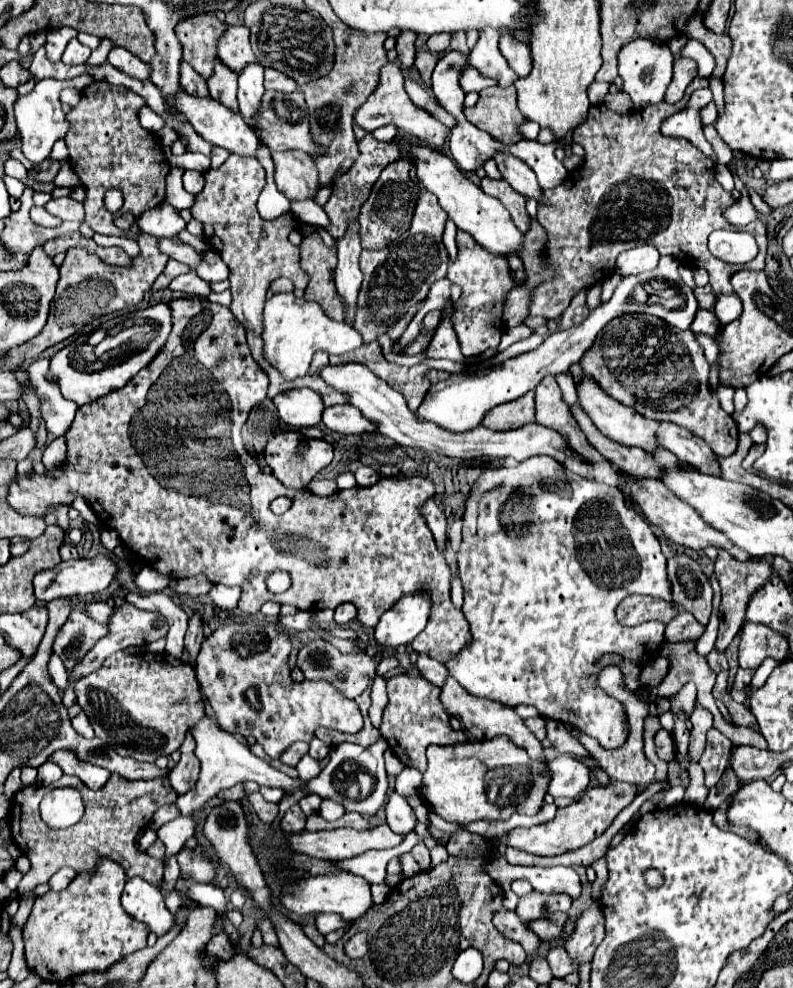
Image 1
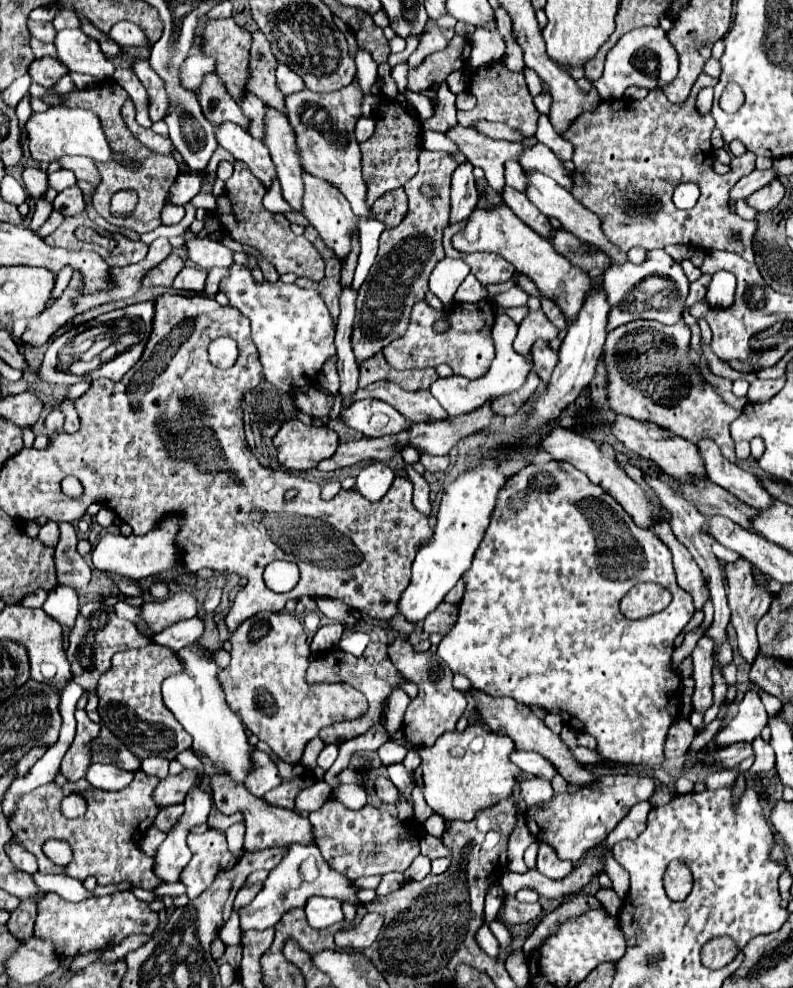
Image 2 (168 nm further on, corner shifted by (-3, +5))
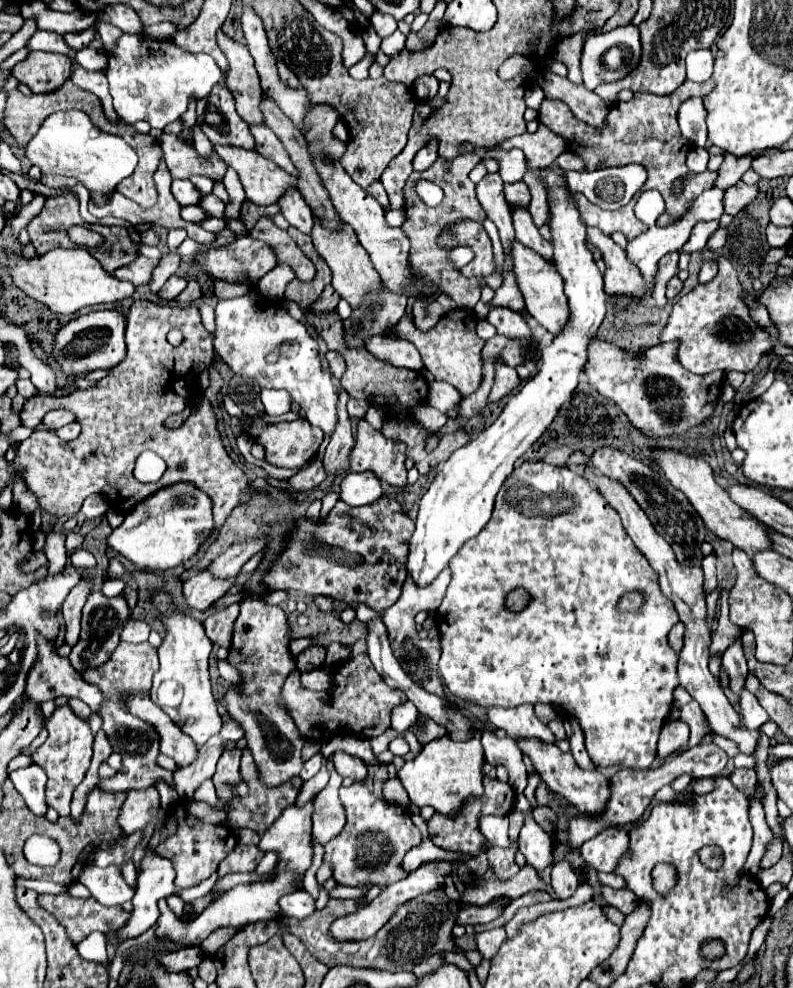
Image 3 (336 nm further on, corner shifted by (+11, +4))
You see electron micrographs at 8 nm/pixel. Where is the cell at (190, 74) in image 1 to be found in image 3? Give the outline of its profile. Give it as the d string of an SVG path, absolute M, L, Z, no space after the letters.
M216 83L204 99L196 103L196 123L214 145L236 145L254 149L248 123L242 121L234 109L232 93Z

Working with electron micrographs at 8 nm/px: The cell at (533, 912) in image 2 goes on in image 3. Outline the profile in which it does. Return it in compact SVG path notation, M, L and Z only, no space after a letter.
M496 897L484 907L480 907L480 905L462 907L458 917L456 917L456 923L460 923L460 925L484 925L484 923L490 923L490 921L498 919L508 905L510 905L510 899L504 899L504 897L498 899Z

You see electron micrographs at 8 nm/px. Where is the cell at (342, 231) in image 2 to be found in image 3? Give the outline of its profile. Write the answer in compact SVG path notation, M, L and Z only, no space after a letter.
M314 215L314 227L312 227L312 243L314 249L320 253L320 257L328 263L330 271L332 271L332 287L340 293L340 297L344 297L352 307L358 307L362 295L368 289L378 289L378 281L380 275L376 275L376 269L372 267L372 261L368 259L368 253L364 251L364 247L360 247L356 233L352 231L352 227L348 223L340 223L338 229L328 229L324 227L324 223L320 219L316 219Z

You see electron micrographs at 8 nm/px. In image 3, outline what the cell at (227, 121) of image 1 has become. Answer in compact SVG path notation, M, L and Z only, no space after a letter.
M214 145L214 151L220 159L226 161L228 167L240 175L246 199L256 205L272 205L288 185L296 185L292 175L256 151L232 145Z

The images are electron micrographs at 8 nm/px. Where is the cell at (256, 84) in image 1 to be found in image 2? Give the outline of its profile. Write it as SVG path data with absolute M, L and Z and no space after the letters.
M268 108L266 110L266 138L264 144L270 150L270 156L278 170L278 180L284 190L286 202L296 210L302 212L302 164L298 162L298 146L294 142L294 132L290 130L288 120L278 112Z

